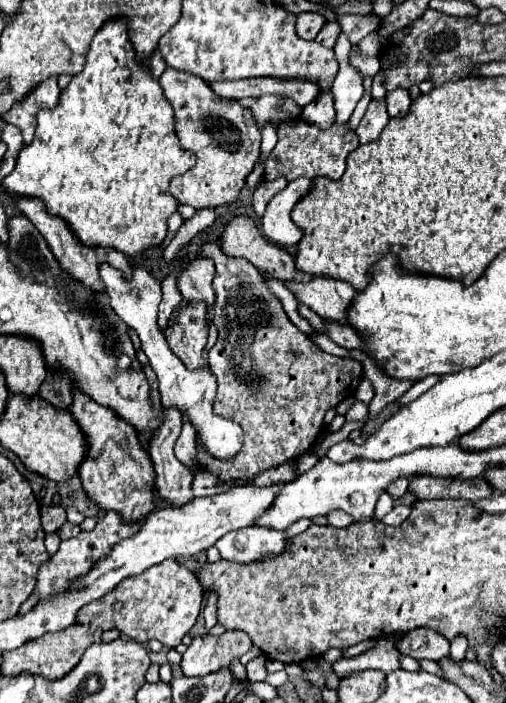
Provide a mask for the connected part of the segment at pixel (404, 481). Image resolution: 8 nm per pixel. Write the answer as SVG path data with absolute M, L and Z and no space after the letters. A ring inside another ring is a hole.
M399 477L397 481L393 481L393 483L389 485L387 493L393 495L393 497L401 497L401 495L407 491L407 485L409 485L409 479L407 479L407 477Z

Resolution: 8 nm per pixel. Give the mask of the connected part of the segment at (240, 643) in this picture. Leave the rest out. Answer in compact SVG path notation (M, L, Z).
M239 629L225 631L223 639L211 635L195 637L187 651L183 653L181 661L183 675L187 677L207 675L223 667L229 667L233 659L243 657L251 647L253 647L251 637Z

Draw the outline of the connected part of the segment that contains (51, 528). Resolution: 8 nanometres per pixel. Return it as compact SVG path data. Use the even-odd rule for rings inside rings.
M43 505L41 507L41 521L43 521L43 529L45 533L55 533L65 521L65 511L59 505Z

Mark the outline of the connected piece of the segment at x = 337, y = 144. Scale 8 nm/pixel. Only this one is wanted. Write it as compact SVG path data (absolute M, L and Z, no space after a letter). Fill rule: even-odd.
M303 119L281 121L281 125L277 127L277 135L279 141L265 163L265 181L273 181L281 175L287 177L287 181L293 181L297 177L315 179L319 175L339 179L345 171L345 159L349 151L357 149L359 145L357 131L351 129L349 123L333 123L329 129L319 129L317 125Z

